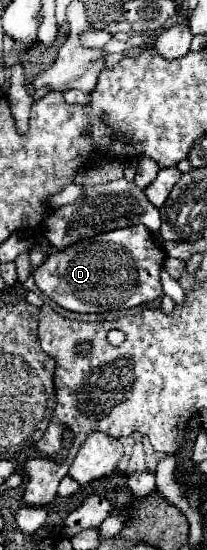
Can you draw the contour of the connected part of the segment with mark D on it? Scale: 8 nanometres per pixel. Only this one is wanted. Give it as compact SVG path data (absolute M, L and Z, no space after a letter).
M129 226L99 234L51 256L33 272L37 288L65 310L105 314L141 306L161 298L161 270L167 254L145 226Z

